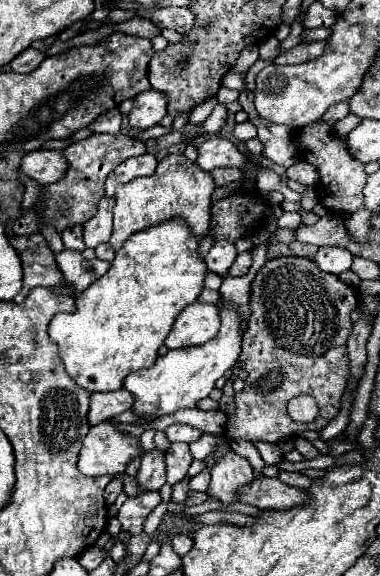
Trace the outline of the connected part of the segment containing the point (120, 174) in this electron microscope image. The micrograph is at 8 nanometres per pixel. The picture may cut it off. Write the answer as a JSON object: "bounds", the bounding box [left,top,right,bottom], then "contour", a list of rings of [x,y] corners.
{"bounds":[106,153,156,197],"contour":[[[144,153],[140,157],[130,157],[126,159],[122,165],[118,165],[114,169],[114,173],[108,175],[106,179],[106,195],[108,197],[114,197],[116,193],[116,183],[128,183],[136,177],[144,177],[144,175],[154,175],[156,171],[156,157],[150,155],[150,153]]]}

